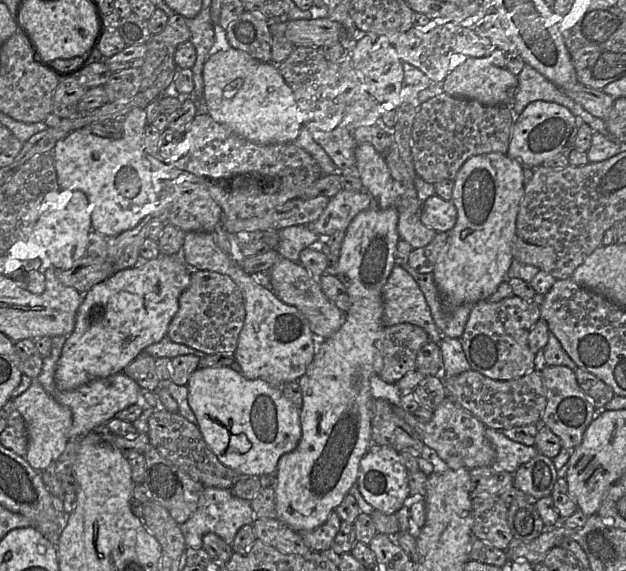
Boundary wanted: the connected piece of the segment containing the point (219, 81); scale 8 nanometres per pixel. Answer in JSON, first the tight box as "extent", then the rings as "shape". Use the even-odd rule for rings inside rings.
{"extent":[203,49,301,144],"shape":[[[229,49],[209,56],[203,67],[204,100],[211,118],[244,140],[258,144],[293,142],[301,128],[301,113],[294,94],[276,65],[260,62],[249,54]]]}

